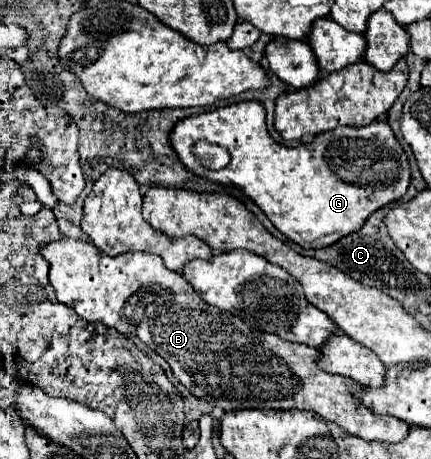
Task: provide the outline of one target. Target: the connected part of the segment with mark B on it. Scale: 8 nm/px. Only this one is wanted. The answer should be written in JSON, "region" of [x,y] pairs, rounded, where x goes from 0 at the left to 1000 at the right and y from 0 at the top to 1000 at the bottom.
{"region":[[[144,516],[121,529],[102,529],[93,551],[116,573],[116,621],[130,634],[139,660],[167,669],[190,695],[218,704],[237,699],[251,712],[265,712],[278,725],[320,734],[339,747],[353,765],[376,773],[394,800],[404,821],[441,847],[455,865],[483,874],[492,887],[510,887],[515,895],[538,891],[696,891],[724,895],[742,904],[752,917],[770,917],[794,930],[803,943],[849,956],[849,961],[891,961],[891,965],[923,965],[942,956],[951,926],[942,917],[914,908],[882,908],[863,904],[845,878],[831,869],[831,852],[840,847],[835,834],[803,826],[794,817],[770,817],[738,800],[742,765],[645,739],[640,730],[608,730],[594,717],[580,717],[561,704],[548,686],[529,678],[506,678],[506,669],[487,669],[473,660],[441,617],[381,582],[376,564],[353,551],[283,551],[274,560],[255,560],[227,547],[209,525]]]}

